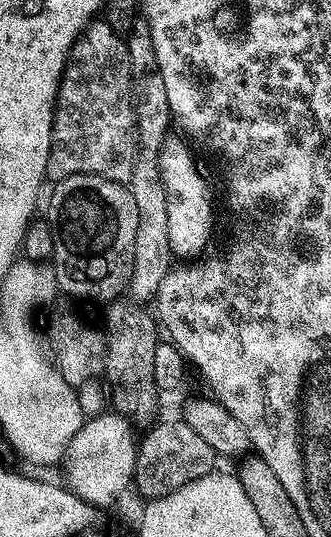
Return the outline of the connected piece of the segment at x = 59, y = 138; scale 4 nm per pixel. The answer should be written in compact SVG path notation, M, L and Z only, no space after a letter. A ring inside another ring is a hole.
M95 21L82 32L70 50L62 83L58 87L58 104L54 106L50 152L46 178L50 181L73 175L95 175L113 183L129 184L134 154L138 152L138 118L130 89L130 62L123 36L112 33L105 21Z

